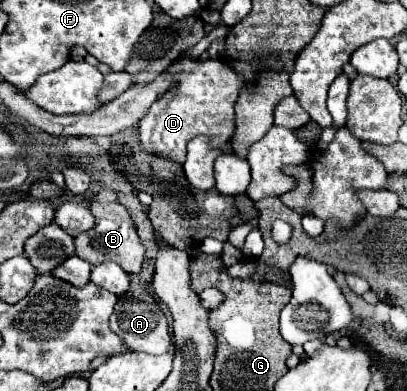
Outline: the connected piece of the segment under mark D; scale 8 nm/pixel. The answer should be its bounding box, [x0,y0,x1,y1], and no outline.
[138,56,242,164]

